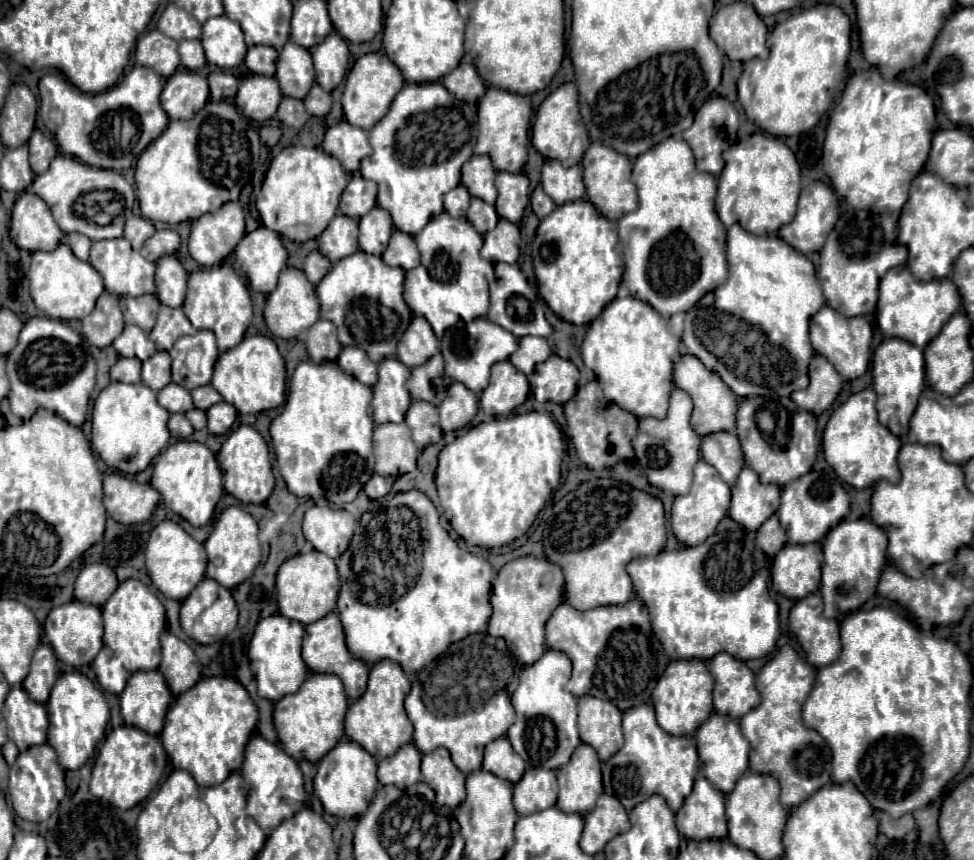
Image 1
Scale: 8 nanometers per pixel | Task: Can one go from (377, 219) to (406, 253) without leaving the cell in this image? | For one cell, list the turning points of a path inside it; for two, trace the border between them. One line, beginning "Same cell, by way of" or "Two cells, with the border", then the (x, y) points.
Two cells, with the border (381, 256), (381, 254), (386, 250), (386, 247), (389, 245), (390, 237), (392, 236), (393, 230), (395, 229)

